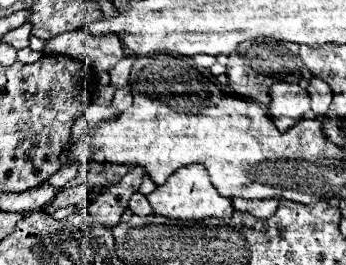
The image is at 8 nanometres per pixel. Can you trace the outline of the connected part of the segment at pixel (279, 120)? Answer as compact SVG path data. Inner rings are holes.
M273 82L269 88L269 96L271 104L267 114L279 132L285 132L295 122L299 122L311 104L311 96L307 94L307 90L291 82Z

